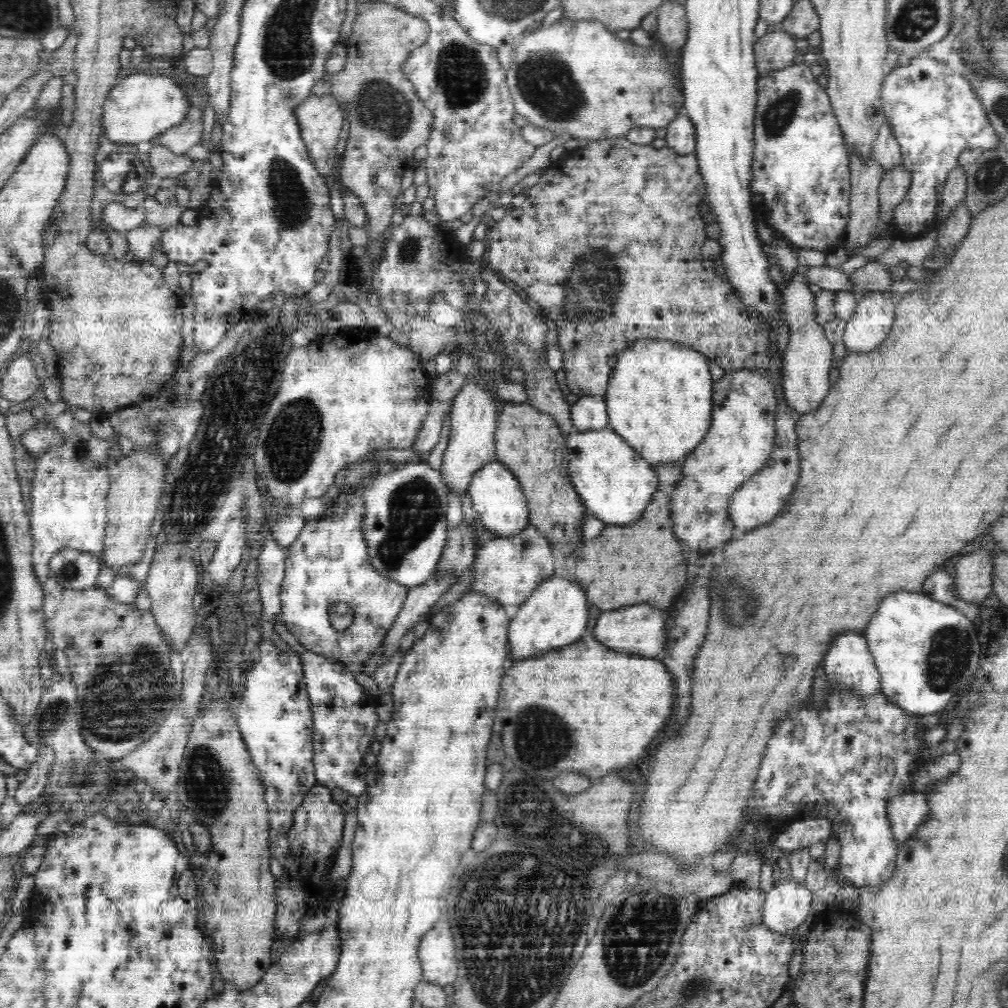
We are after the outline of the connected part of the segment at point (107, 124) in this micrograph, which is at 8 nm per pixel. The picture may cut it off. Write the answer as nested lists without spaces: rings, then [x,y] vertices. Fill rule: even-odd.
[[[142,72],[120,78],[105,100],[103,124],[106,138],[118,144],[136,144],[151,141],[168,128],[182,124],[190,110],[188,91],[174,81],[170,75],[154,75]]]

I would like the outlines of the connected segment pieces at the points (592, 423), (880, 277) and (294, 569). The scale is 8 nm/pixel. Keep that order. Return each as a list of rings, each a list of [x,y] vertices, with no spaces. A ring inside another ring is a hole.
[[[586,395],[571,406],[575,431],[600,430],[608,427],[607,404],[601,395]]]
[[[867,262],[848,274],[853,286],[854,294],[860,292],[890,291],[894,274],[890,266],[877,266],[874,262]]]
[[[365,481],[352,498],[347,495],[347,507],[343,513],[323,515],[317,520],[307,521],[298,538],[286,549],[286,572],[280,590],[282,622],[306,650],[340,663],[357,662],[362,665],[382,646],[388,628],[392,628],[398,612],[403,608],[407,592],[411,589],[394,580],[388,580],[370,564],[366,537],[362,534],[362,528],[359,528],[362,526],[364,483]],[[334,603],[343,603],[352,611],[352,624],[344,630],[336,630],[330,624],[328,608]]]

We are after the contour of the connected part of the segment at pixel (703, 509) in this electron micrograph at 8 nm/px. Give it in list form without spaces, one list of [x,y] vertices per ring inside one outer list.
[[[760,370],[726,371],[724,376],[713,384],[713,413],[710,428],[702,442],[688,454],[682,466],[682,476],[670,494],[674,532],[682,544],[690,550],[708,555],[713,548],[721,549],[736,536],[732,518],[729,518],[729,502],[734,492],[763,469],[770,459],[775,440],[775,421],[777,418],[774,391],[768,374]]]

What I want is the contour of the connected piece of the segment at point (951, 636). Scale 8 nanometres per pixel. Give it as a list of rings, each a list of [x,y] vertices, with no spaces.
[[[896,592],[886,596],[866,628],[866,640],[880,673],[881,692],[890,703],[914,715],[944,712],[950,698],[966,688],[978,670],[982,647],[974,622],[963,611],[932,599],[923,592]]]

